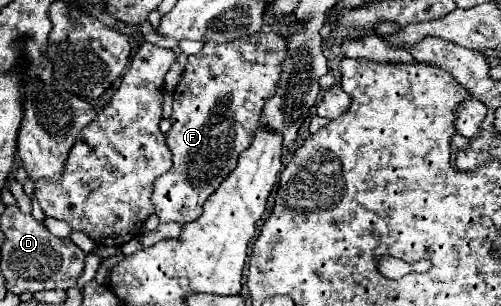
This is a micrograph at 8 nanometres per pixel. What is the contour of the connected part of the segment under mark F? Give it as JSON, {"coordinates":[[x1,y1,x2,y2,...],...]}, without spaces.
{"coordinates":[[272,30,230,44,206,42,200,54,188,56,184,76,174,92,174,124,166,134,166,144,174,154,172,168,156,180,152,194,160,222,188,224,200,216,204,200,236,168,240,152,252,142,262,106,276,94,286,56,286,38]]}

